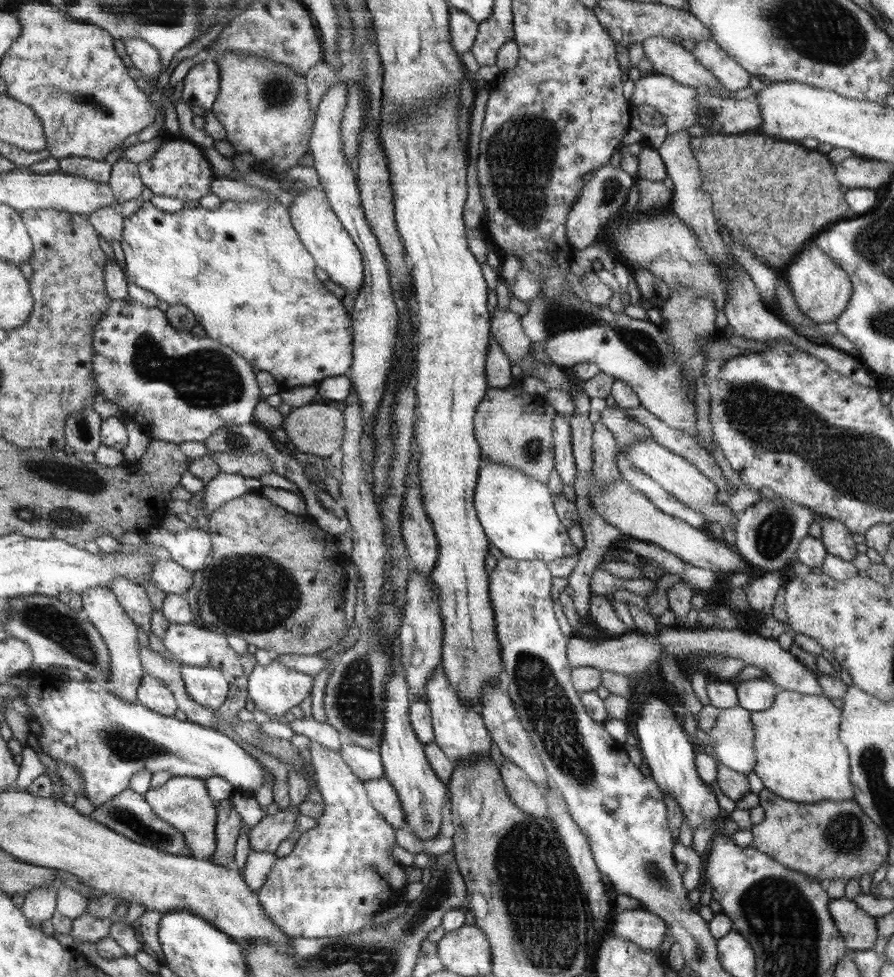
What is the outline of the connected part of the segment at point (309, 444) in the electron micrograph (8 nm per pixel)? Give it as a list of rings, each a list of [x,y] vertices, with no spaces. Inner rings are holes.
[[[313,402],[307,406],[294,407],[294,410],[284,417],[281,428],[286,431],[288,438],[300,452],[315,454],[322,458],[330,458],[338,452],[345,434],[345,422],[342,422],[342,412],[334,408],[333,403]]]

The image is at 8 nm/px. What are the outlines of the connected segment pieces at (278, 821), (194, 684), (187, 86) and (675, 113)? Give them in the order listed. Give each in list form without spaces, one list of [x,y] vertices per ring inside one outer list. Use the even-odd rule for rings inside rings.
[[[304,805],[288,806],[286,809],[279,809],[273,816],[266,815],[257,826],[252,827],[249,834],[250,847],[254,851],[276,854],[280,844],[294,832],[303,807]]]
[[[182,665],[181,675],[188,696],[200,706],[217,711],[228,700],[230,678],[223,671]]]
[[[210,60],[202,61],[190,68],[181,83],[181,101],[190,106],[212,108],[221,84],[220,66]]]
[[[644,73],[635,82],[631,101],[634,106],[647,104],[660,111],[666,117],[668,136],[688,129],[697,121],[697,90],[691,86],[680,84],[673,78],[658,74]]]

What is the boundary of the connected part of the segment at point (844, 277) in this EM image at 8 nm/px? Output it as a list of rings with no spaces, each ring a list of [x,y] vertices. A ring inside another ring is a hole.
[[[808,244],[783,271],[799,310],[812,323],[835,322],[846,308],[852,294],[850,277],[816,245]]]

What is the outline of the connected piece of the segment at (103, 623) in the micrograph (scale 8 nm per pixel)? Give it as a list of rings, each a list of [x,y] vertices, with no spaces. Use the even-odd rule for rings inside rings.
[[[97,586],[85,590],[81,594],[82,611],[102,635],[110,653],[111,673],[107,679],[107,688],[111,693],[117,694],[120,698],[137,702],[137,688],[140,686],[141,678],[146,670],[141,663],[138,642],[138,626],[126,615],[120,607],[117,596],[108,586]]]

